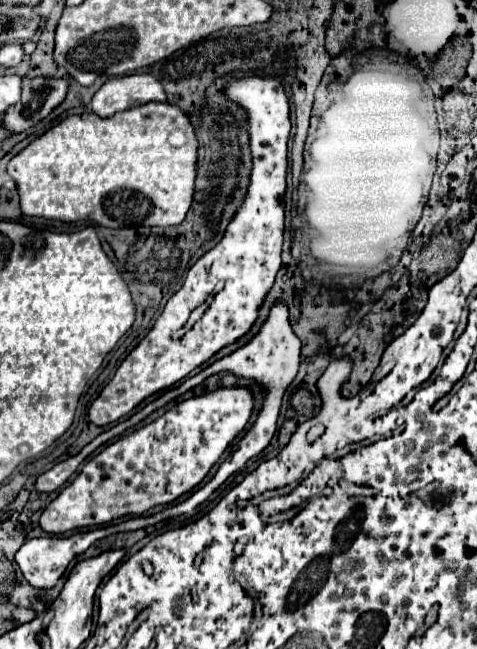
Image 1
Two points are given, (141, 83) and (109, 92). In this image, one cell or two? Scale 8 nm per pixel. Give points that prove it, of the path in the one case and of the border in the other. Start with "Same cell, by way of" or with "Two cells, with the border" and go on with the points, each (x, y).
Same cell, by way of (125, 84)

